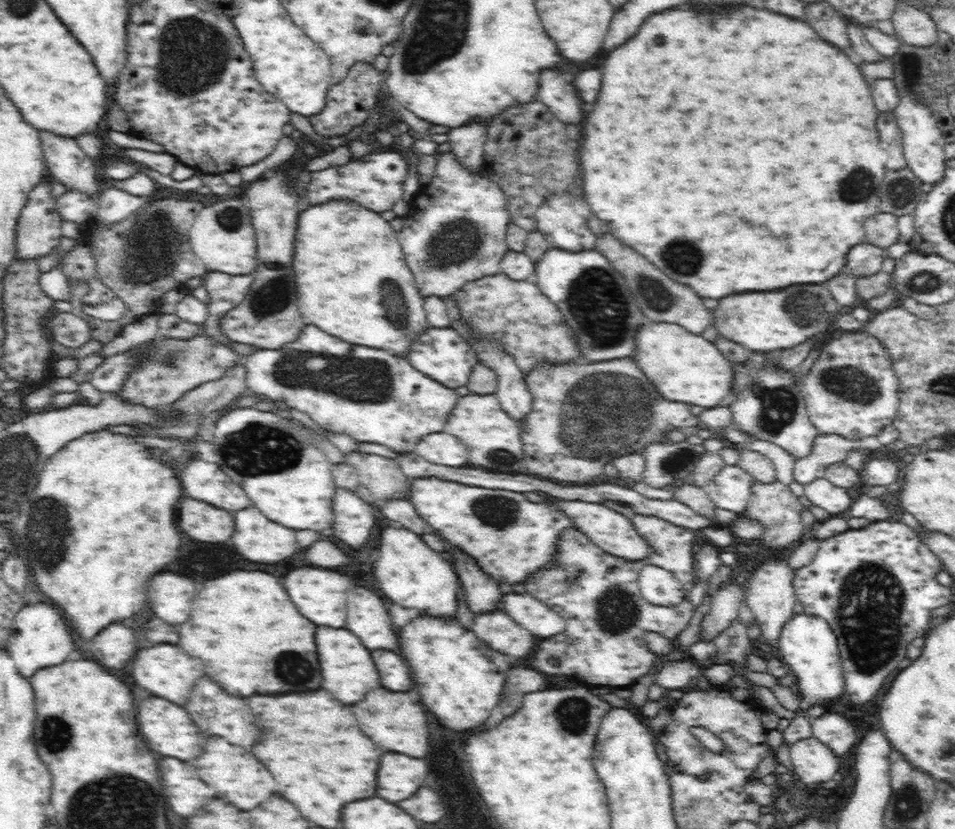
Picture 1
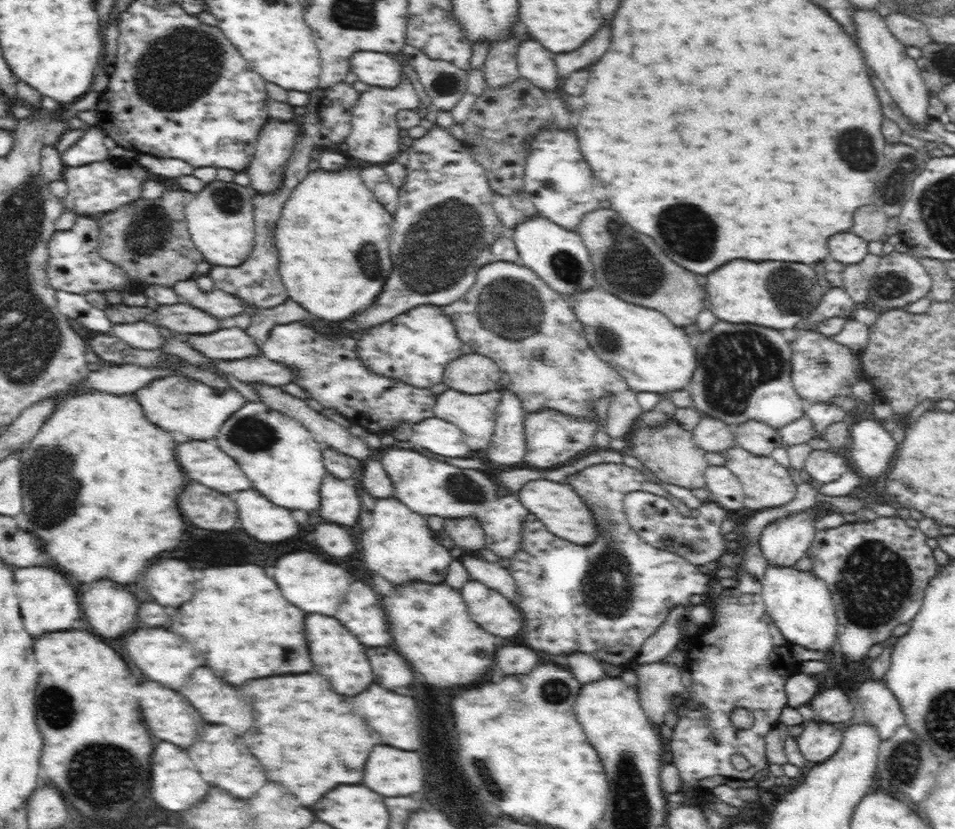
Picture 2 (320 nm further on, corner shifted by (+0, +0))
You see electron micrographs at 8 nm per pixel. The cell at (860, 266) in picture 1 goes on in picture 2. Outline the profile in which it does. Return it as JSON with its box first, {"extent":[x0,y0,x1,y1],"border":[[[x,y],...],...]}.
{"extent":[828,230,868,263],"border":[[[850,230],[833,235],[828,240],[829,259],[841,263],[860,262],[868,254],[868,241]]]}

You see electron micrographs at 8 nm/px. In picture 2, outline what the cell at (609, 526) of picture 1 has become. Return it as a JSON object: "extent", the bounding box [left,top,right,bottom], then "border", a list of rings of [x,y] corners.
{"extent":[516,480,597,544],"border":[[[530,480],[526,482],[516,493],[517,497],[524,502],[520,502],[528,509],[532,515],[545,525],[545,528],[555,536],[563,540],[570,540],[574,544],[591,544],[596,540],[597,524],[592,510],[580,494],[570,485],[561,485],[552,480]]]}

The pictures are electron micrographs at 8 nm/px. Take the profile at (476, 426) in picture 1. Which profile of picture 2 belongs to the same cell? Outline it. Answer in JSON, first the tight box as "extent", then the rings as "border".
{"extent":[434,389,502,451],"border":[[[451,389],[442,392],[437,396],[434,404],[435,416],[455,424],[462,432],[465,443],[470,451],[487,450],[494,426],[496,424],[496,408],[502,400],[502,391],[491,391],[480,394],[468,394],[457,392]]]}

